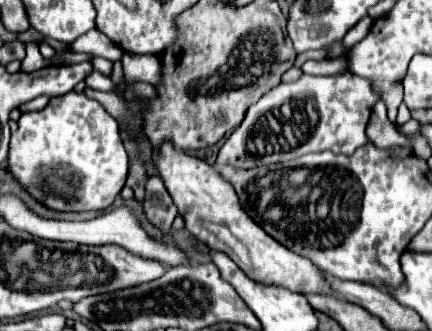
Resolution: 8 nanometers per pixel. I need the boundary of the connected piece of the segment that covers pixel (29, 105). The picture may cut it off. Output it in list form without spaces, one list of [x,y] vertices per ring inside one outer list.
[[[42,95],[33,99],[33,101],[27,101],[27,103],[23,103],[19,109],[21,109],[21,113],[25,113],[25,111],[39,111],[44,109],[49,101],[49,97]]]

